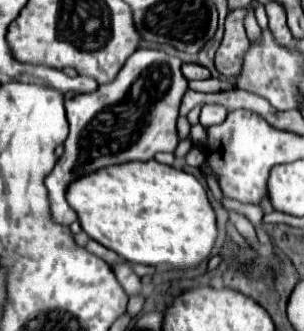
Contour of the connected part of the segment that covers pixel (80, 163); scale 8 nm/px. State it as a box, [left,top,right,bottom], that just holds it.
[45,49,187,225]

